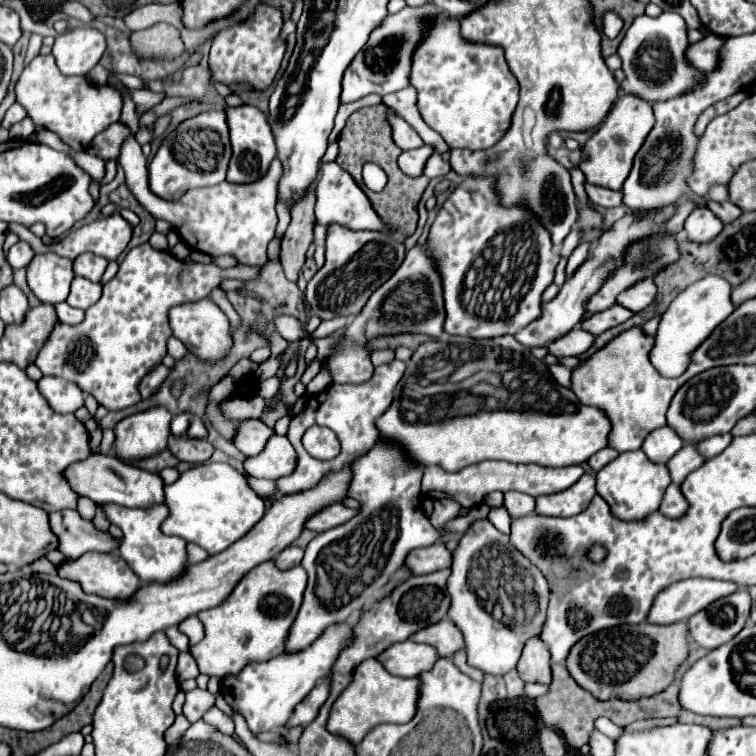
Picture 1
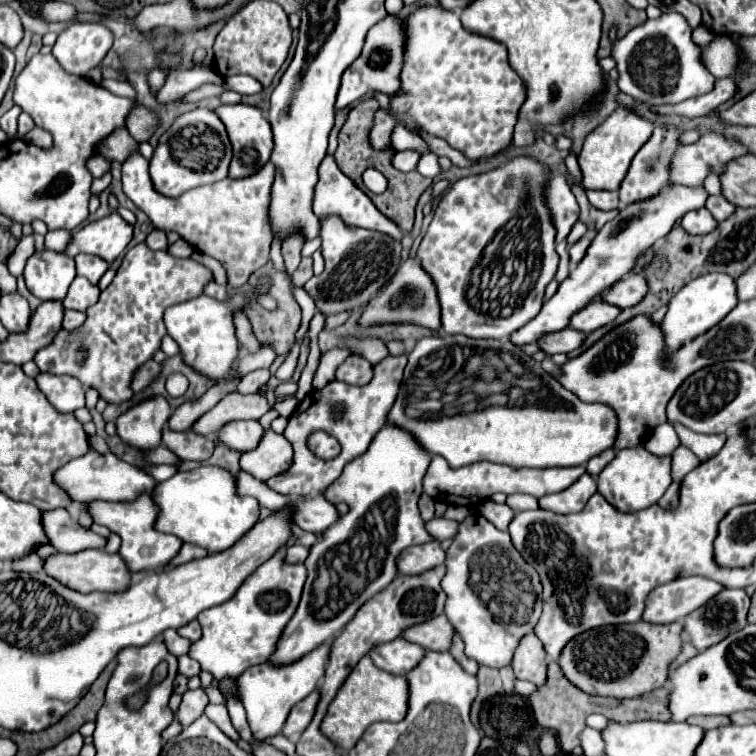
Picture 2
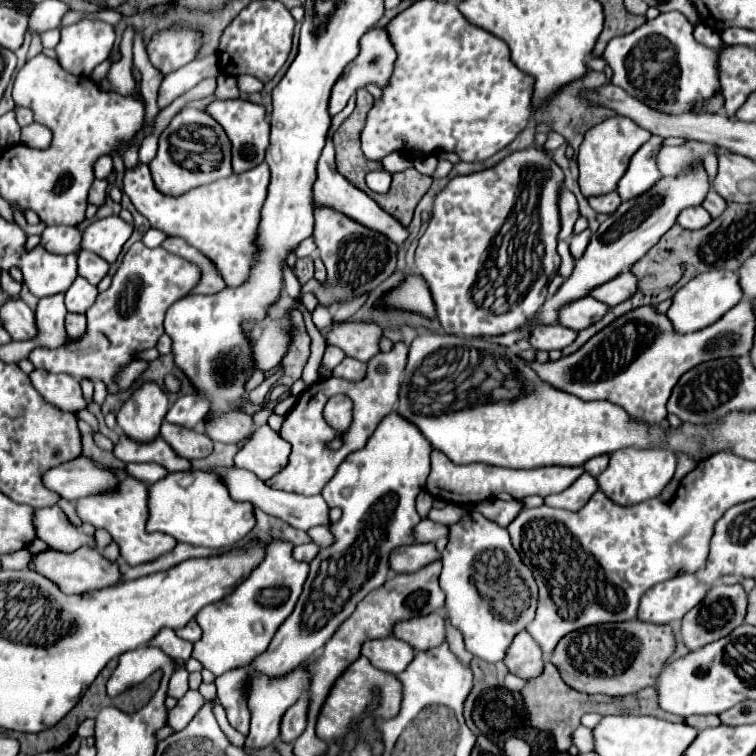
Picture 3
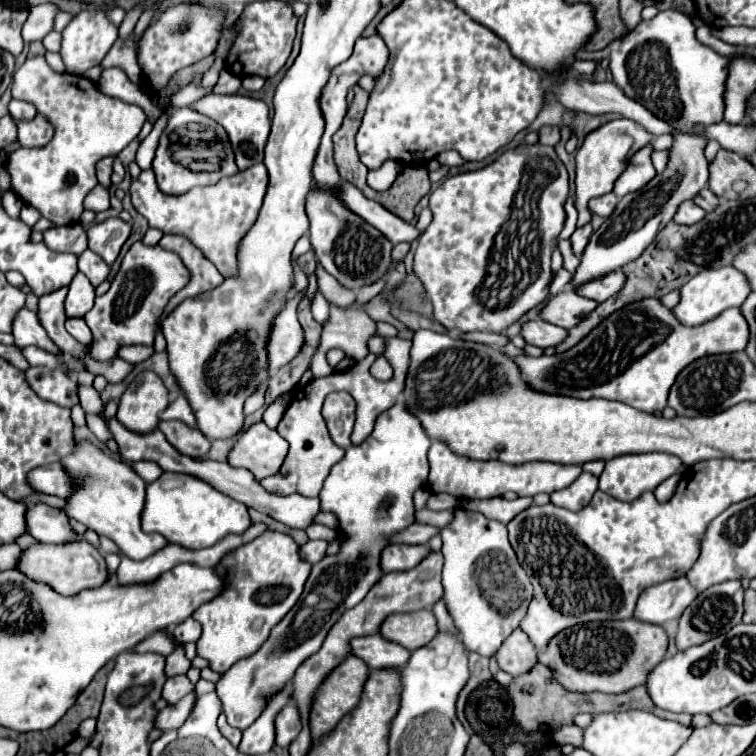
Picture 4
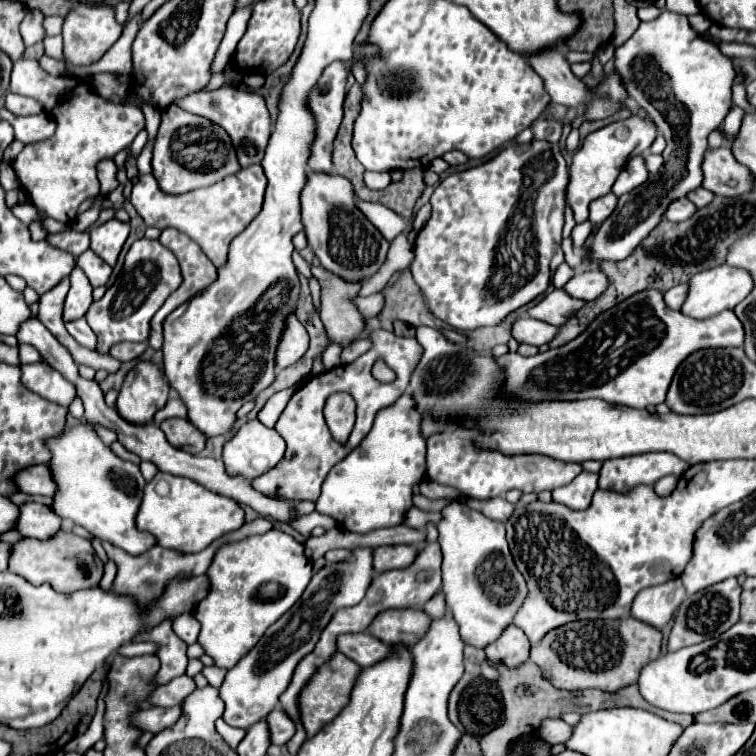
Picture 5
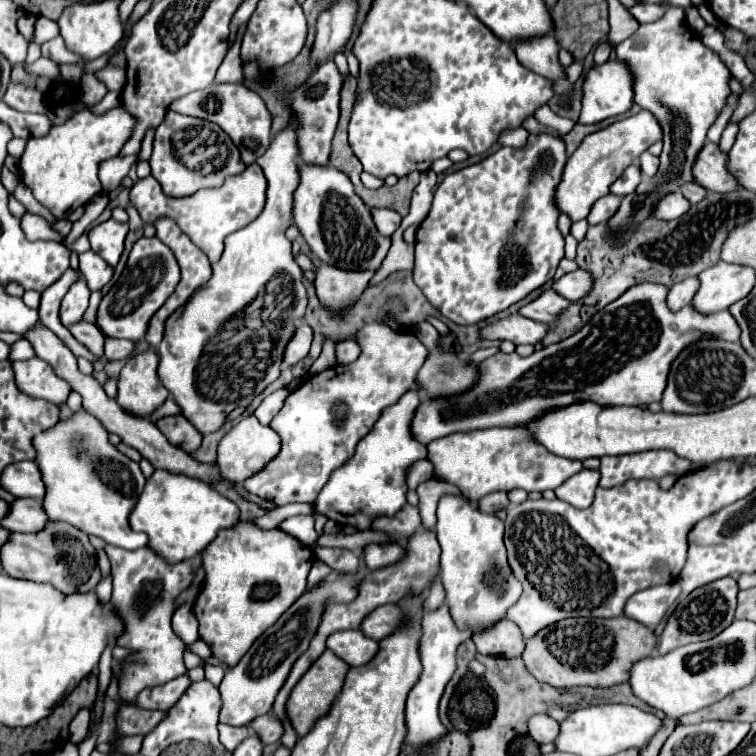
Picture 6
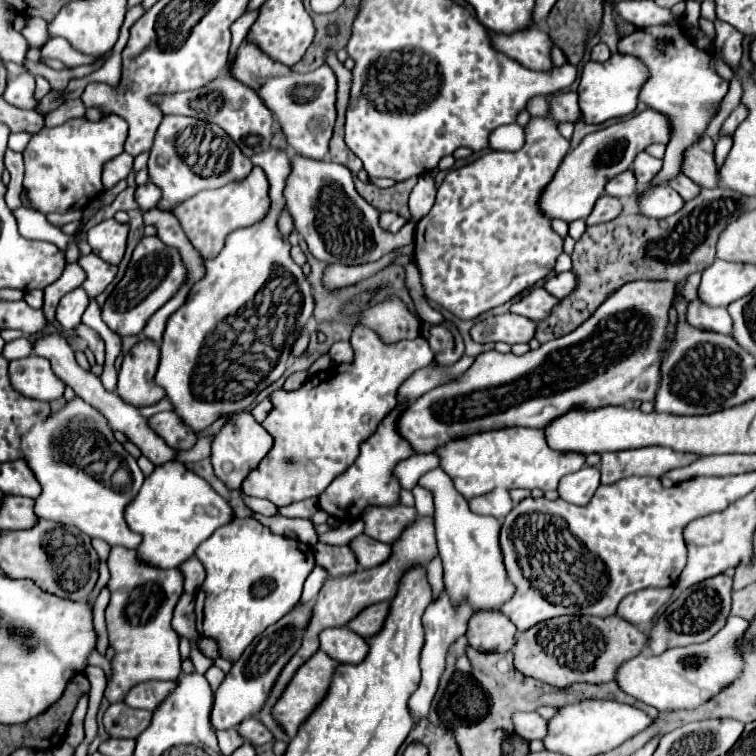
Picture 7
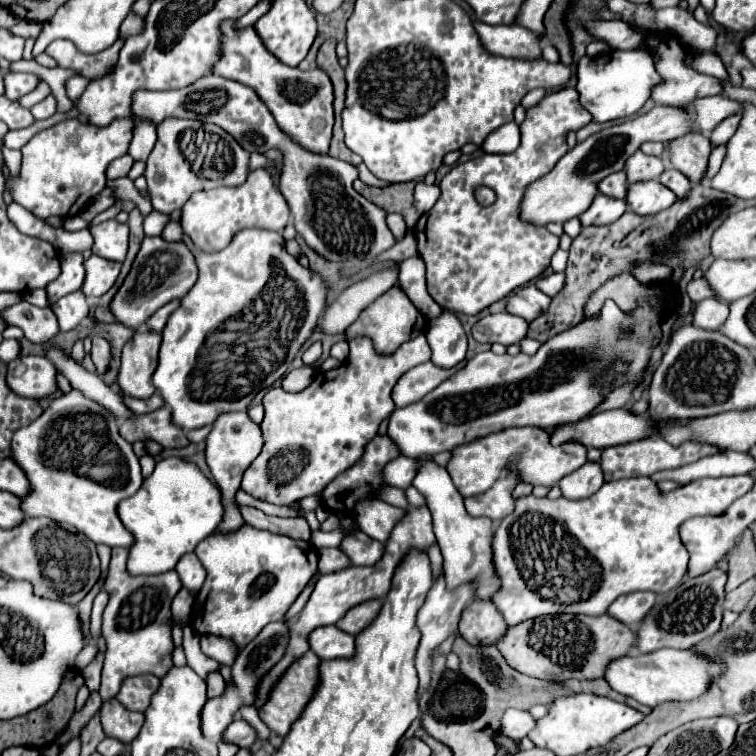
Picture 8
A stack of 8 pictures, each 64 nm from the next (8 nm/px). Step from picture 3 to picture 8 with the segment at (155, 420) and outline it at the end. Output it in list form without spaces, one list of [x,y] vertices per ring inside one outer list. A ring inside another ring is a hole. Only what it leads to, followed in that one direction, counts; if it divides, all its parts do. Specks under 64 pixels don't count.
[[[136,330],[134,338],[124,346],[122,350],[122,364],[118,370],[118,386],[122,392],[130,398],[150,398],[156,388],[152,386],[152,374],[158,366],[158,350],[160,350],[160,334],[146,332],[146,330]]]

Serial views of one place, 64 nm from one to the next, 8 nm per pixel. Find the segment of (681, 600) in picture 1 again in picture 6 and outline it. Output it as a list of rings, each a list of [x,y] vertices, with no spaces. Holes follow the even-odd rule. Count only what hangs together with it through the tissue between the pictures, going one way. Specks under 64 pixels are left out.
[[[664,584],[664,586],[652,586],[646,590],[640,590],[630,596],[624,614],[628,618],[634,618],[642,622],[648,628],[656,628],[658,622],[662,622],[674,604],[674,600],[680,596],[680,584]]]

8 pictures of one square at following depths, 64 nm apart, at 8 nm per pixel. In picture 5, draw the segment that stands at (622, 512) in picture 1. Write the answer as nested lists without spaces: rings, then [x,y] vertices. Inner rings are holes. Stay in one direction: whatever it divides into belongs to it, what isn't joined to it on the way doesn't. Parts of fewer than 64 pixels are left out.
[[[648,452],[606,460],[600,470],[600,488],[628,494],[640,484],[656,484],[668,474],[684,474],[688,464],[670,452]]]

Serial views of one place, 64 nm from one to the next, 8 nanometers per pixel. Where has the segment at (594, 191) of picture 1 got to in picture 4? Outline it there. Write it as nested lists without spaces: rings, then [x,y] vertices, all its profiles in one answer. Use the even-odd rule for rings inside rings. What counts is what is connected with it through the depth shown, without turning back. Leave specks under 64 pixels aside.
[[[610,192],[610,194],[604,194],[604,196],[600,196],[600,198],[592,198],[592,200],[588,202],[588,208],[590,208],[590,212],[594,212],[594,214],[598,214],[598,216],[608,218],[608,216],[614,212],[616,204],[618,204],[618,196],[616,196],[614,192]]]

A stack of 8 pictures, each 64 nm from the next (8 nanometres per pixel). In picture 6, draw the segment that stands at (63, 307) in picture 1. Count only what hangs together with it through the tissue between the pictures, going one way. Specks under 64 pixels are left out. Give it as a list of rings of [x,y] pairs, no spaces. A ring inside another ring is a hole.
[[[80,320],[80,322],[72,324],[72,326],[68,326],[68,330],[92,354],[96,354],[96,356],[104,354],[104,336],[102,336],[102,332],[98,332],[98,328],[94,324],[90,324],[86,320]]]

